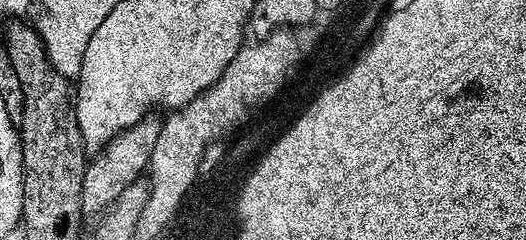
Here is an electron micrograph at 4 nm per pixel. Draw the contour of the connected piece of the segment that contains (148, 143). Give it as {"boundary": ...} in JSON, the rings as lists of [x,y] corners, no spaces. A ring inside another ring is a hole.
{"boundary":[[[155,114],[142,116],[136,124],[129,126],[124,132],[118,132],[97,154],[90,157],[81,186],[84,213],[102,214],[108,211],[113,201],[121,198],[121,192],[148,171],[152,149],[157,146],[162,125],[163,120],[155,117]]]}

